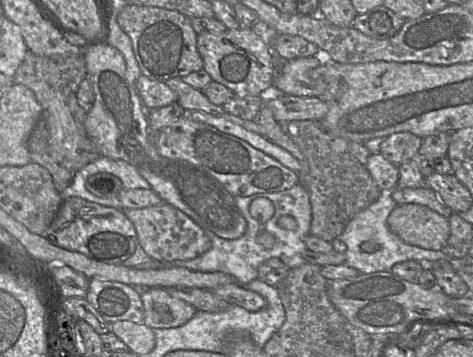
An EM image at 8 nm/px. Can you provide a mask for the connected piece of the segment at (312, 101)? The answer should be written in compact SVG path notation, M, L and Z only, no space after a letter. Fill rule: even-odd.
M280 94L273 101L265 102L278 123L293 120L321 121L328 112L328 105L320 97L289 96Z

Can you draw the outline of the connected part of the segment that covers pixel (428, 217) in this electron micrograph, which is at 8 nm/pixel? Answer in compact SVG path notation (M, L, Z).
M398 204L387 218L389 230L407 244L442 250L449 235L449 220L420 204Z

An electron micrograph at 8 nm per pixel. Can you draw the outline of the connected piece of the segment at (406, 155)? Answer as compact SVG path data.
M410 132L394 133L386 137L380 147L380 153L388 161L399 166L418 157L423 138Z

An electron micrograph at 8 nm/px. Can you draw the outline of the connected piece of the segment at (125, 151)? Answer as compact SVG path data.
M105 43L82 51L94 102L85 119L86 132L100 156L123 160L134 166L163 202L184 212L204 231L223 239L238 239L247 229L247 222L231 195L212 175L199 166L182 160L162 157L149 141L148 113L136 87L128 83L123 55Z

